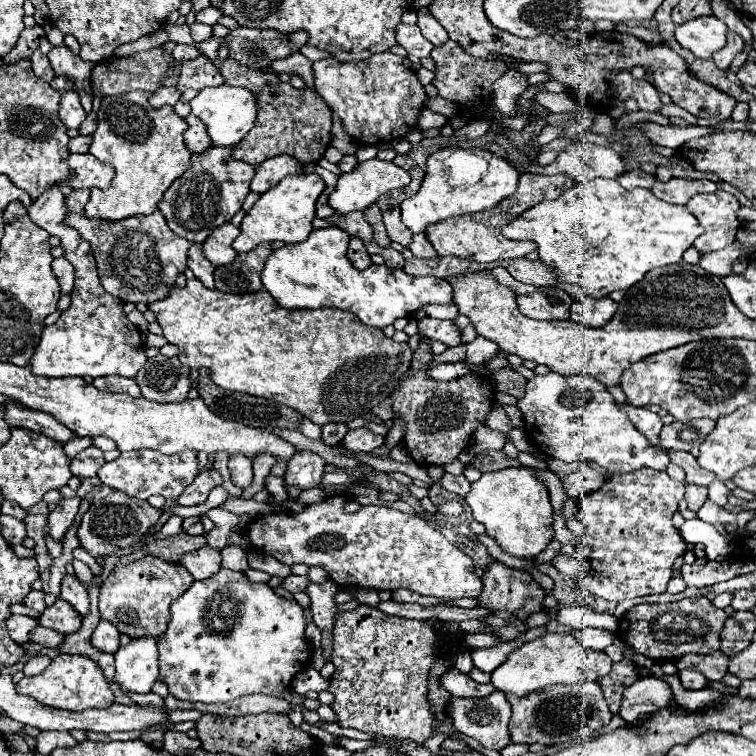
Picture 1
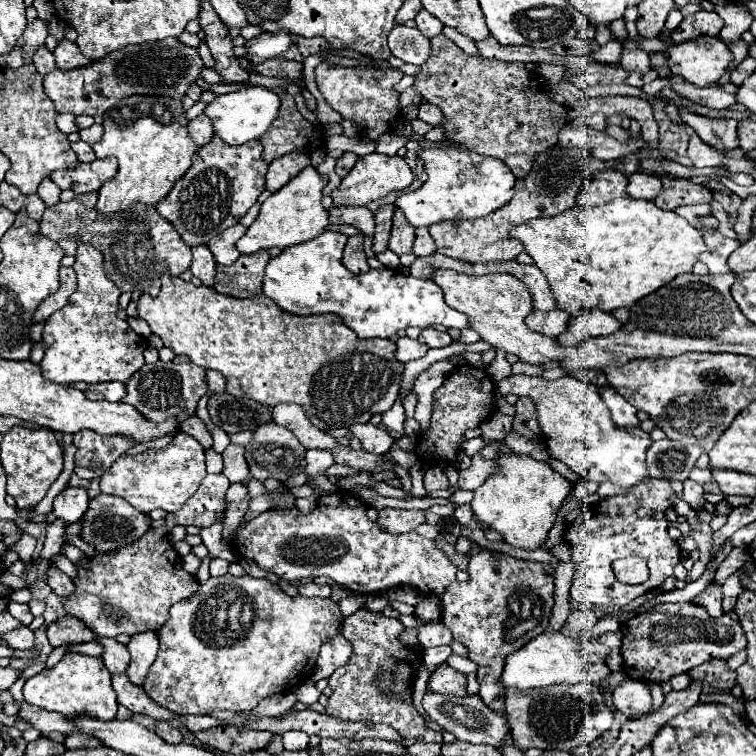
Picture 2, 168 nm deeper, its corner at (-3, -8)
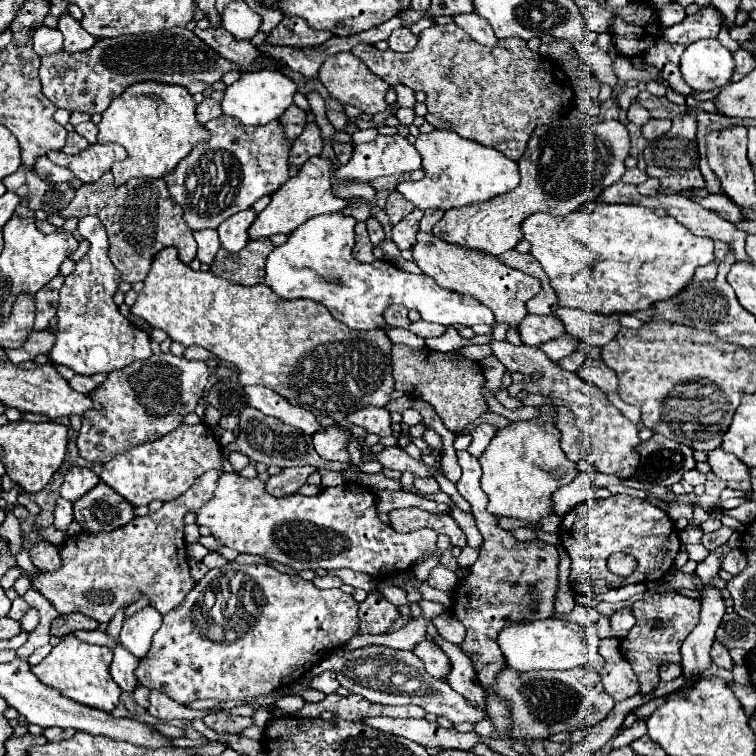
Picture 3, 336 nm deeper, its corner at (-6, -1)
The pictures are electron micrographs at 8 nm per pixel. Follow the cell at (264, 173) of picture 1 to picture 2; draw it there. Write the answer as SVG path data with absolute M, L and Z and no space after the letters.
M301 150L273 160L269 164L269 172L267 172L267 190L277 192L309 164L311 164L311 156L307 152L301 152Z

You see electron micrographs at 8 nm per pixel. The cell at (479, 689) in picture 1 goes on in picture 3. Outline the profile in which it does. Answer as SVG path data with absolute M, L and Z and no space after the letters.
M424 641L420 643L414 653L424 661L424 667L426 671L436 677L436 679L446 679L448 673L450 673L450 659L448 655L432 641Z

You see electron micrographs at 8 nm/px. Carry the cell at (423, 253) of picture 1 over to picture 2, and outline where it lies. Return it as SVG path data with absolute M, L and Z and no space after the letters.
M417 228L415 230L417 238L415 238L415 246L413 246L413 254L415 256L429 256L435 252L435 242L429 234L427 228Z

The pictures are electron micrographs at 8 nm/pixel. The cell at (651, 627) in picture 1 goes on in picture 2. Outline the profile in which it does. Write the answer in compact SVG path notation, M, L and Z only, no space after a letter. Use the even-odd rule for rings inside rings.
M693 602L655 606L653 610L623 622L621 632L625 634L621 644L625 668L637 672L633 676L649 683L668 681L671 676L689 672L711 658L729 658L747 646L745 632L737 620L727 614L721 618L709 618L709 614ZM659 662L663 662L663 666Z

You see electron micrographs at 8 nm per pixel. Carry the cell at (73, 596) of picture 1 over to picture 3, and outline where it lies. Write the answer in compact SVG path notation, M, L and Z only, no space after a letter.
M40 541L38 545L34 545L30 549L30 559L40 571L52 573L52 571L58 571L62 567L62 559L60 559L58 549L46 541Z

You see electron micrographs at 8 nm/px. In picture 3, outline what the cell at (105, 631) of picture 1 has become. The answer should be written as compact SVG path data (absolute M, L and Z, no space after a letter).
M122 645L114 647L114 659L112 659L112 665L110 665L110 675L120 685L122 691L132 693L136 689L138 683L136 683L134 669L138 667L138 661L140 659L136 659L136 655L132 655Z

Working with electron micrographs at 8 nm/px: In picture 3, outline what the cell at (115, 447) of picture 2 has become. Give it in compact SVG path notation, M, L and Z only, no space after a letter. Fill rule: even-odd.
M172 353L152 355L114 371L106 377L104 387L98 387L94 393L90 393L96 401L104 403L104 411L86 411L82 415L82 427L76 437L80 457L88 463L104 465L108 459L130 447L164 437L182 423L184 415L194 411L208 379L212 375L230 377L226 371L230 369L208 367L204 361L188 361ZM134 385L138 385L138 389Z

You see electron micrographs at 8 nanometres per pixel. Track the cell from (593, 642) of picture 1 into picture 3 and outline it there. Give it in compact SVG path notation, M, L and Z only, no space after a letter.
M626 607L626 609L620 609L616 611L612 617L610 617L610 625L614 631L630 631L630 627L634 625L634 615L632 615L632 609Z

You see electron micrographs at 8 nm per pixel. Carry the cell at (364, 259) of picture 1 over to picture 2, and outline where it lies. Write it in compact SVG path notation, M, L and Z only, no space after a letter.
M355 234L349 236L347 246L345 246L345 254L343 254L343 264L353 272L353 274L363 274L369 270L367 264L367 256L363 252L363 236Z

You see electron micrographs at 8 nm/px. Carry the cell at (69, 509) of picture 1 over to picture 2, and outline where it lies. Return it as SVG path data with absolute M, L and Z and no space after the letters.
M67 486L61 494L57 494L55 502L53 502L53 512L57 518L63 518L65 522L73 524L79 522L79 518L85 514L89 506L89 496L85 488L73 488Z

